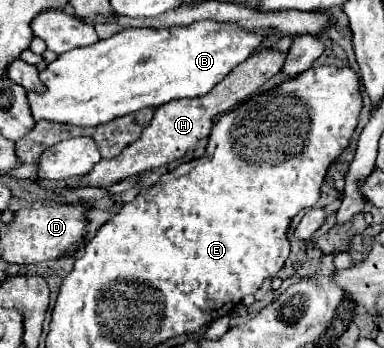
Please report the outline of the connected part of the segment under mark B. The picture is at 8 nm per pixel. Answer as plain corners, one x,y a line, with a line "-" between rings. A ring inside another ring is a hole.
196,21
196,25
184,29
124,29
110,39
72,49
68,53
62,53
56,61
48,63
48,67
40,73
40,81
46,89
42,93
26,93
28,105
36,123
46,119
52,123
96,127
146,107
160,107
174,99
202,97
236,65
246,61
252,51
258,49
266,33
268,31
244,33
244,29
240,29
238,25
220,25
218,21

